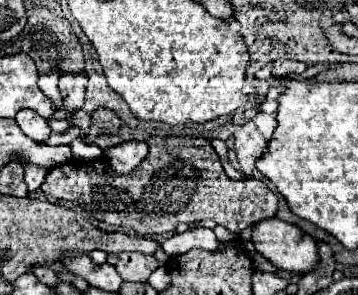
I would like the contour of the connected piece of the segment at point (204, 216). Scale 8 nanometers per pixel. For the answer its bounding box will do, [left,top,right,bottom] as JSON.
[42,136,278,236]

